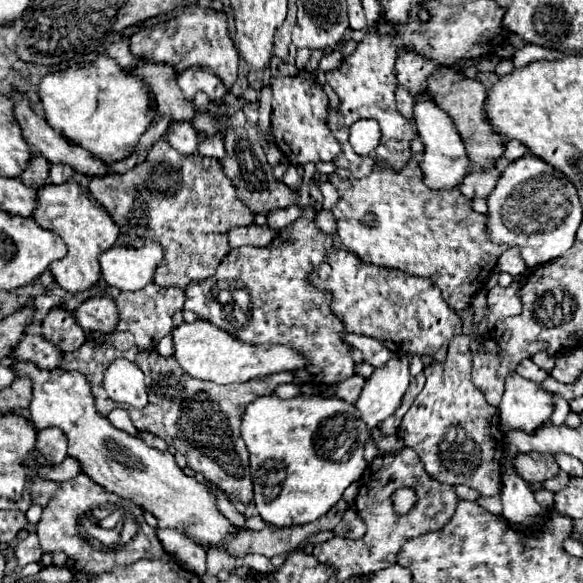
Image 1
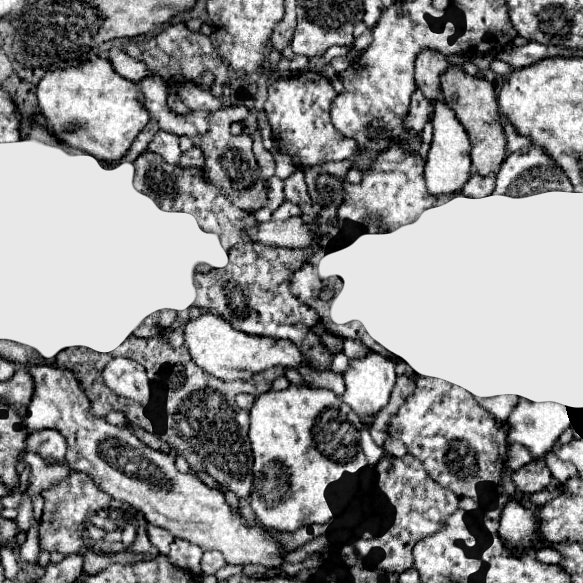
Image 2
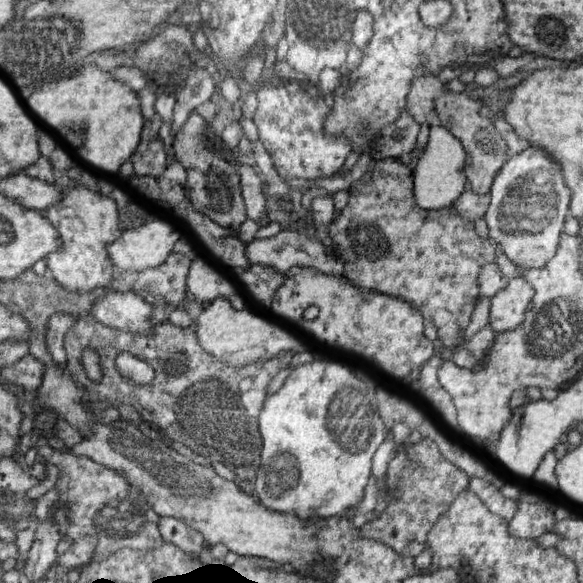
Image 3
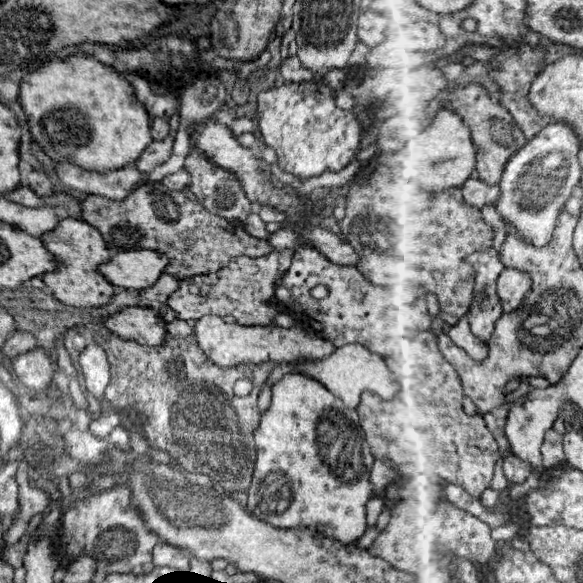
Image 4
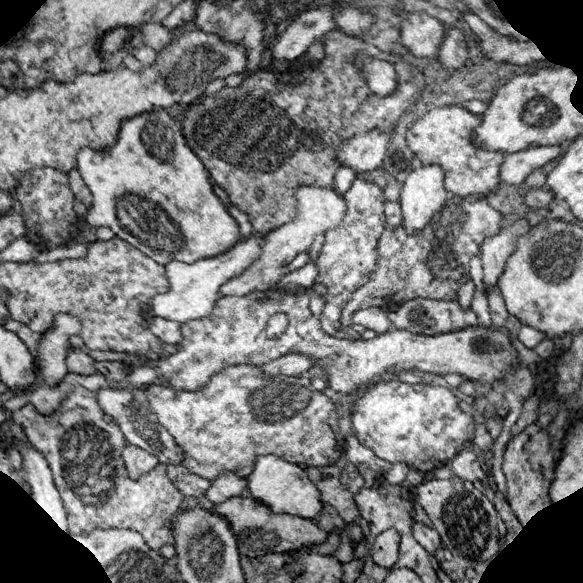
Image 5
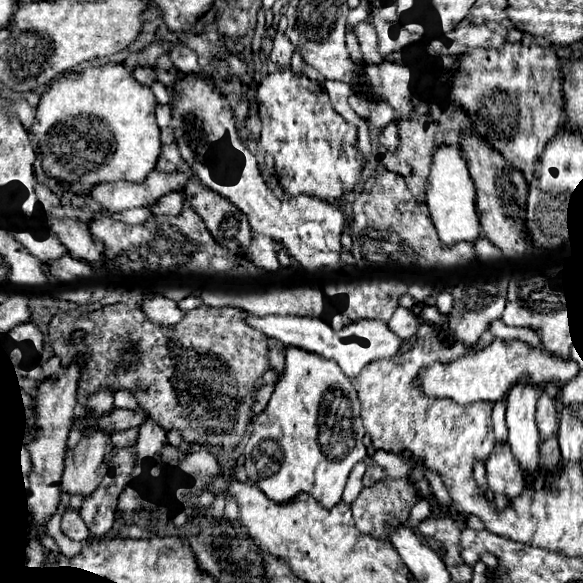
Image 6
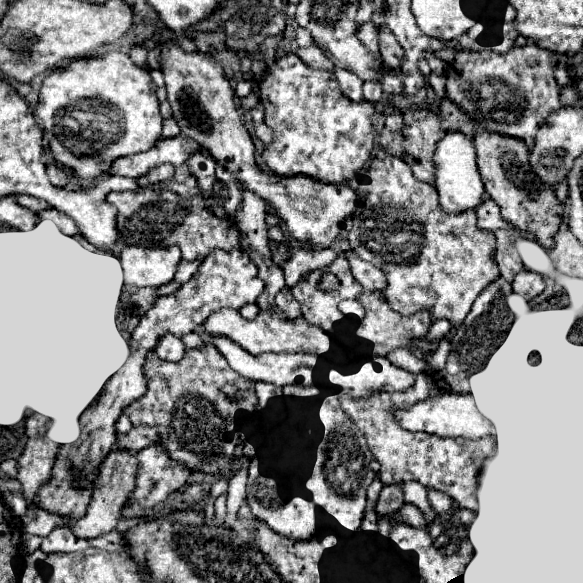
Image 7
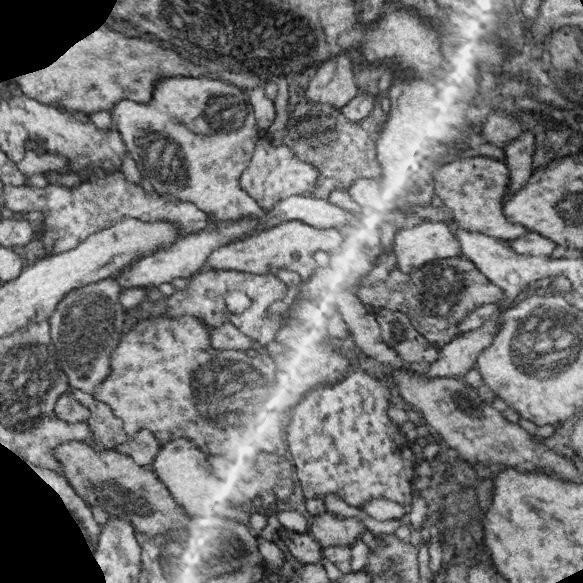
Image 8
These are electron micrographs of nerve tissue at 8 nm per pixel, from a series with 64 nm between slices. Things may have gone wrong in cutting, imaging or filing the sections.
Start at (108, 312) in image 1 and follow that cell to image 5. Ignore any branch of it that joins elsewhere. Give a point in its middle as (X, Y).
(367, 151)

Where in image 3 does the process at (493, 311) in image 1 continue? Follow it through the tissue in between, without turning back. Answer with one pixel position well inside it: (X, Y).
(508, 307)

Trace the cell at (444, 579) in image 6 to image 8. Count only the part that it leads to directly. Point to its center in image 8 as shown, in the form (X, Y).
(18, 119)

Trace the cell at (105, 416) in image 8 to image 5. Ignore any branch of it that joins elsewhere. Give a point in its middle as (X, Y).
(190, 486)

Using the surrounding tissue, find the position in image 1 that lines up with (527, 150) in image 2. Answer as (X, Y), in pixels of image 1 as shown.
(531, 154)

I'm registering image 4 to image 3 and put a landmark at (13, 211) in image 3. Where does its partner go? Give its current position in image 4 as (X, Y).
(0, 232)

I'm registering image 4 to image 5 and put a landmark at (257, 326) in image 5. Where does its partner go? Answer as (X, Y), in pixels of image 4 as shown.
(334, 303)

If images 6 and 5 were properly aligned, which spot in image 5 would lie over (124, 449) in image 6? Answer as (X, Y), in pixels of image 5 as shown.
(264, 33)

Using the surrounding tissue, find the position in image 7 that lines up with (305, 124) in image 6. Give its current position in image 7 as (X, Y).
(311, 107)

